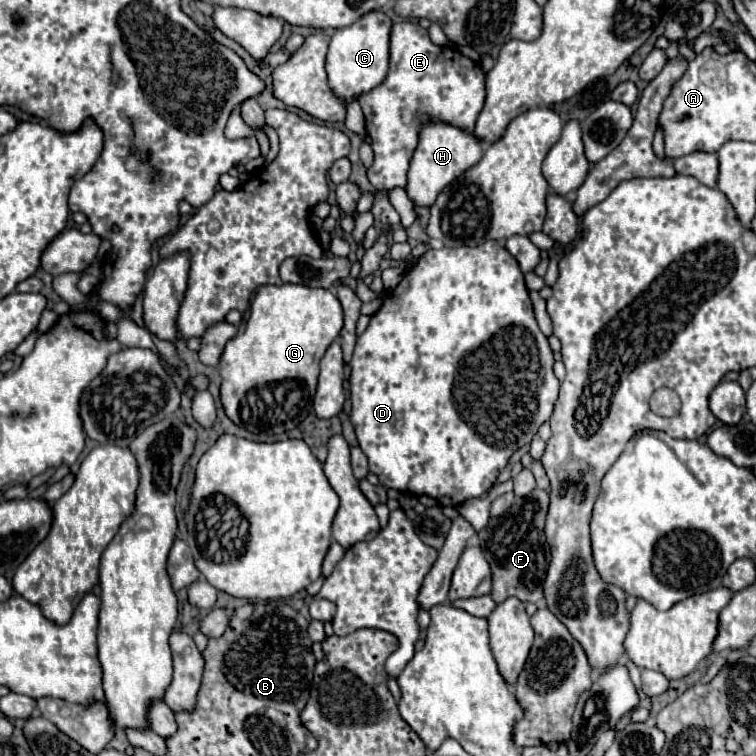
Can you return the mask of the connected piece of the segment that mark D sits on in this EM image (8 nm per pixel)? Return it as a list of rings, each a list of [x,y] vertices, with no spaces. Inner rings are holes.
[[[486,241],[484,245],[478,245],[478,247],[456,247],[456,249],[442,247],[442,249],[426,251],[418,259],[418,263],[404,273],[398,287],[386,293],[386,297],[382,299],[382,307],[372,315],[368,329],[358,337],[356,349],[350,361],[350,367],[352,367],[350,421],[354,425],[360,449],[368,457],[370,471],[380,479],[384,487],[398,489],[416,497],[428,495],[428,497],[434,497],[440,505],[458,507],[460,503],[468,499],[480,497],[486,489],[492,487],[498,473],[506,467],[508,459],[512,457],[512,453],[518,447],[528,445],[532,437],[536,435],[538,427],[550,419],[554,411],[554,403],[558,399],[558,387],[560,387],[560,381],[556,379],[552,371],[552,365],[554,365],[552,349],[548,345],[546,335],[540,331],[534,319],[524,275],[520,273],[516,261],[512,261],[512,255],[504,249],[500,241]]]

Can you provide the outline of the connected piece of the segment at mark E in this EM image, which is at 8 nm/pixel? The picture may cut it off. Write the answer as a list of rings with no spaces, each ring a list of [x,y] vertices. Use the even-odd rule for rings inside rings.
[[[414,21],[394,23],[390,31],[388,77],[382,85],[358,99],[374,149],[374,165],[368,169],[368,179],[374,189],[388,191],[392,187],[406,187],[408,163],[420,141],[420,129],[428,121],[444,121],[472,133],[484,97],[484,71],[478,63],[464,57],[458,49],[434,45],[428,31]]]

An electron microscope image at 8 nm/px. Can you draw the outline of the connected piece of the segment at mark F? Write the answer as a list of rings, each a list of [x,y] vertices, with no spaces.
[[[534,489],[528,497],[524,497],[516,507],[510,507],[502,515],[500,525],[490,525],[478,533],[480,547],[484,551],[486,561],[492,567],[492,599],[502,603],[508,597],[518,597],[520,601],[540,601],[542,585],[546,579],[550,547],[544,535],[544,521],[548,511],[548,493],[544,489]]]

